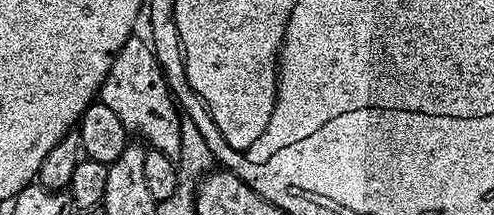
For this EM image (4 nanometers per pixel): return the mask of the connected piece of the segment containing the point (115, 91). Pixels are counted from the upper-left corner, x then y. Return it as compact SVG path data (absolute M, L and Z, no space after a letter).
M133 37L118 49L110 73L100 86L99 102L115 112L133 136L148 141L147 146L153 151L166 153L173 161L179 160L182 149L182 112L168 89L168 82L160 68L160 62L152 51L152 44L147 38Z

